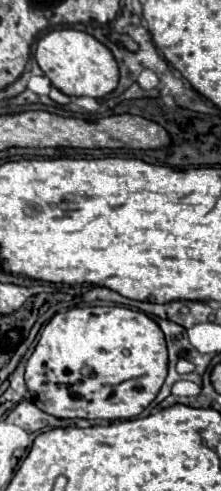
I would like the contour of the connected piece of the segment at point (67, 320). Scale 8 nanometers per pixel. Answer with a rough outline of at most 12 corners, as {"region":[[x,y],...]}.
{"region":[[121,306],[55,314],[25,370],[55,418],[127,420],[167,346]]}

